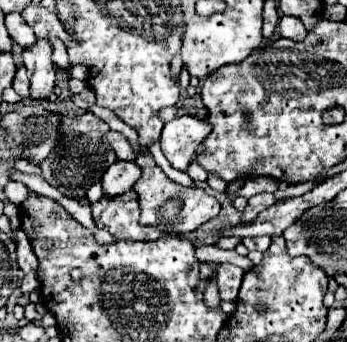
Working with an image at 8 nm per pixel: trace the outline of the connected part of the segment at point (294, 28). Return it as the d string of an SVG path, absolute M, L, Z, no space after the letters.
M282 16L280 24L278 24L278 32L290 40L302 40L308 34L308 30L304 28L304 24L298 16Z

